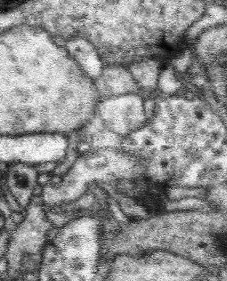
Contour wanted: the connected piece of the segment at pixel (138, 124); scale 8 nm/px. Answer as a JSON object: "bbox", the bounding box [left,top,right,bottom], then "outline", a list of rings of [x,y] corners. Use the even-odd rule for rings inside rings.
{"bbox":[97,94,147,136],"outline":[[[137,94],[109,96],[97,106],[104,124],[121,136],[141,128],[147,121],[142,97]]]}

